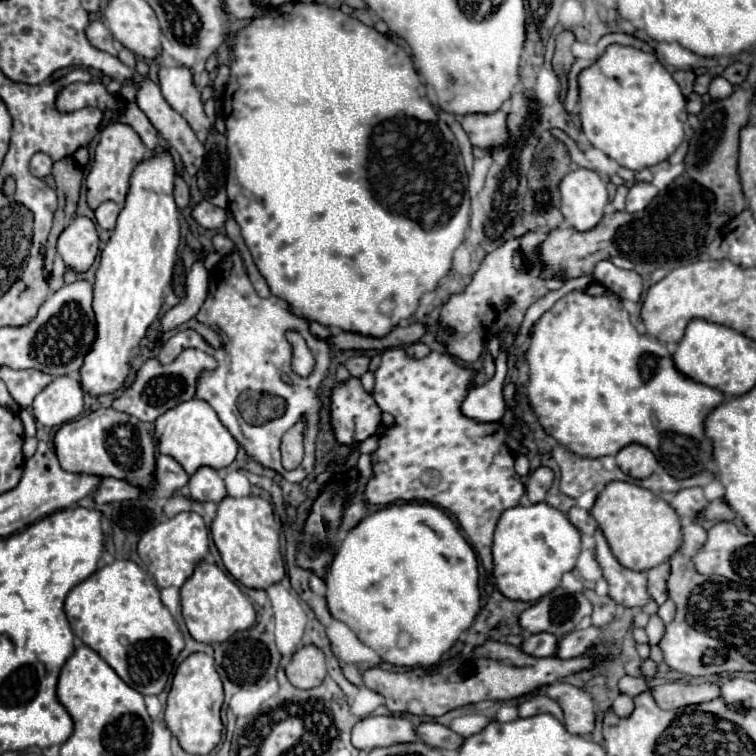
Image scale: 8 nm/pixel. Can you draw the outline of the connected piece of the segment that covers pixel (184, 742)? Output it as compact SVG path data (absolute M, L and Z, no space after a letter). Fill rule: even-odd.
M202 652L190 654L174 674L164 714L166 726L170 728L172 736L180 742L182 750L186 750L188 754L208 754L218 746L218 742L222 740L222 720L220 720L222 702L224 702L222 680L216 672L214 658Z

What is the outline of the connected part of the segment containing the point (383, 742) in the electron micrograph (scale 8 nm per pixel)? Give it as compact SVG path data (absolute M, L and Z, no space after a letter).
M405 715L368 716L354 726L352 744L358 750L392 746L400 742L418 740L412 722Z

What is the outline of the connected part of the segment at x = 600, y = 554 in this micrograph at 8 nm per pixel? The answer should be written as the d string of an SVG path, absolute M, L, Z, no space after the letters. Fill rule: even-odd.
M596 528L594 532L594 540L596 540L596 560L608 582L608 596L616 604L628 608L642 608L646 602L650 602L650 594L646 588L646 574L624 568L610 552L600 528Z

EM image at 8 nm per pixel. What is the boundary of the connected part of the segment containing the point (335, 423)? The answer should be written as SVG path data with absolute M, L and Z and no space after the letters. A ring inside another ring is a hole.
M348 378L346 384L340 384L332 394L332 428L336 440L343 445L356 445L368 436L376 434L380 426L380 408L374 398L362 388L358 378ZM346 416L352 416L352 426L346 426Z

